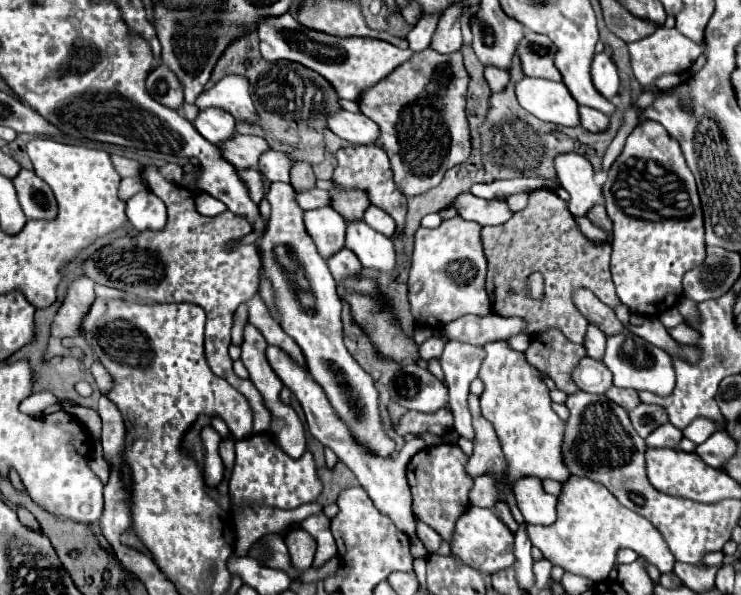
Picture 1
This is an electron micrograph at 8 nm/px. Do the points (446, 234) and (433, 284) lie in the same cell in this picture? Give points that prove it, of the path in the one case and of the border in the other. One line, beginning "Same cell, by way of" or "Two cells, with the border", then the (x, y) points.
Same cell, by way of (430, 258)

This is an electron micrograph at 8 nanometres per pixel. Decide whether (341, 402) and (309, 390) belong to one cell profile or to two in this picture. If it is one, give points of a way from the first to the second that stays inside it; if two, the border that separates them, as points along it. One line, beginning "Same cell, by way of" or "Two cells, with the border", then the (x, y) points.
Two cells, with the border (305, 365), (309, 368), (313, 379), (323, 387), (331, 407), (333, 407), (337, 417), (345, 423), (348, 429)

